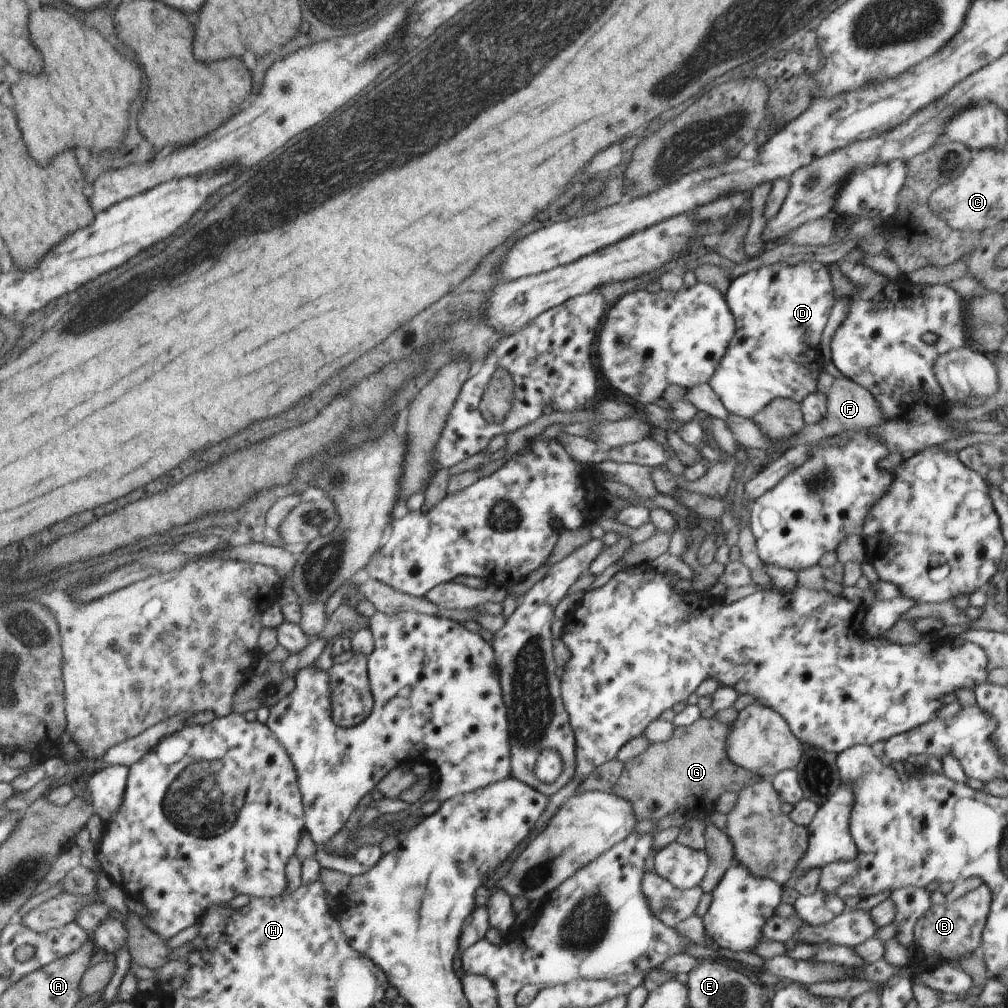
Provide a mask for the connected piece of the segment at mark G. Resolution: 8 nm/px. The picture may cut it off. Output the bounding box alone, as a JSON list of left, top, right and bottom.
[613,717,763,821]

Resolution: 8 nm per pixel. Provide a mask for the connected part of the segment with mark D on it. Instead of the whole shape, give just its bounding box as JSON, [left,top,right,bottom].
[708,261,835,419]

